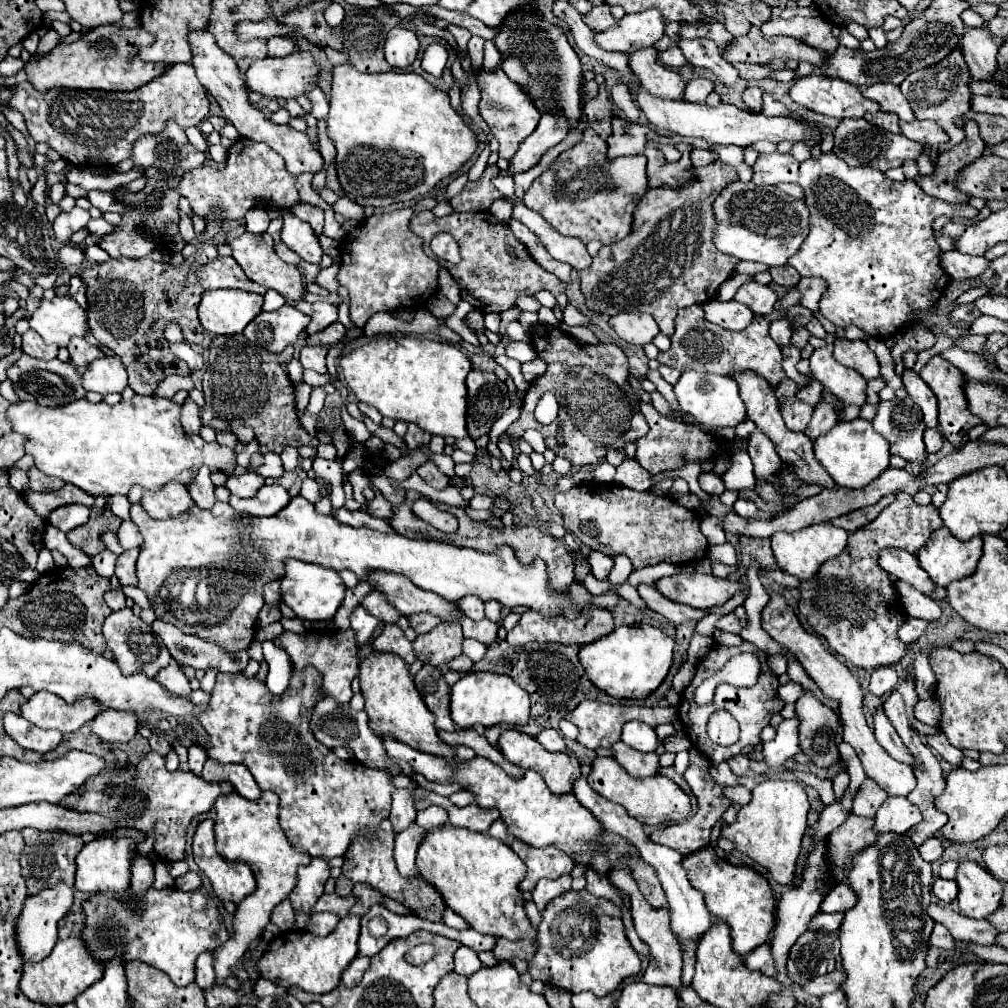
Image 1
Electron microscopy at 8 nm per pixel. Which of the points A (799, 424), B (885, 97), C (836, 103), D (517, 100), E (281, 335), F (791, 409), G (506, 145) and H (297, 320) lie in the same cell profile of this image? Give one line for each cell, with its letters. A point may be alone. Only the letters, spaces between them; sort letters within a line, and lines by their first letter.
A F
B
C
D G
E H

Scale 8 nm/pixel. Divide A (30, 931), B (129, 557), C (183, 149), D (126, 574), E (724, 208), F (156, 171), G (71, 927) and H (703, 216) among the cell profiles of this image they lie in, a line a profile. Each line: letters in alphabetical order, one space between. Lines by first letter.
A
B D
C F
E
G
H

